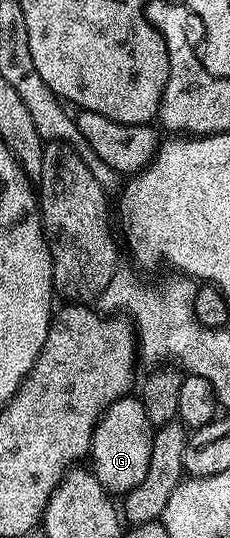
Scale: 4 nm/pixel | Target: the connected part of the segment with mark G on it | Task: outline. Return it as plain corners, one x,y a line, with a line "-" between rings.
127,397
114,402
94,426
94,440
90,442
89,458
94,459
92,470
102,488
114,497
125,496
127,491
136,489
136,485
144,481
144,473
148,473
153,440
154,431
141,398

